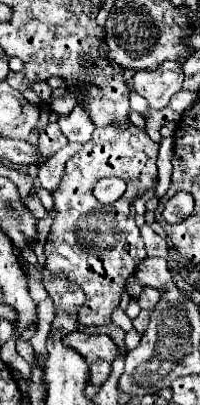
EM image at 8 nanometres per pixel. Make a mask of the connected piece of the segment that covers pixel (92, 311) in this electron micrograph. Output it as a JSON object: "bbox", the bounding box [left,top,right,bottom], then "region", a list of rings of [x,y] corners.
{"bbox":[46,123,160,325],"region":[[[110,123],[108,127],[98,127],[94,131],[94,137],[90,139],[90,143],[86,143],[74,157],[70,157],[66,161],[66,169],[64,169],[60,187],[58,187],[58,191],[52,193],[54,209],[58,211],[58,215],[52,223],[52,229],[46,239],[46,267],[50,271],[54,271],[56,275],[66,275],[68,281],[76,283],[86,293],[86,301],[78,311],[78,321],[82,325],[112,323],[110,315],[120,303],[120,293],[124,291],[124,281],[128,279],[128,275],[132,275],[136,271],[138,261],[146,257],[144,241],[142,241],[140,233],[136,233],[136,229],[126,231],[126,227],[124,227],[130,217],[130,211],[126,211],[126,205],[130,205],[126,199],[126,193],[116,203],[102,205],[94,197],[92,189],[94,189],[96,181],[100,181],[102,177],[120,177],[126,181],[128,189],[154,189],[156,179],[158,179],[158,169],[156,169],[158,149],[160,149],[160,143],[150,139],[146,127],[136,127],[134,123],[128,123],[126,127],[120,127],[118,123]]]}

